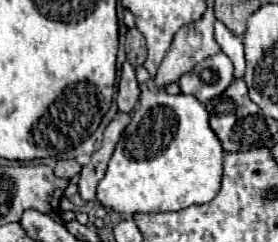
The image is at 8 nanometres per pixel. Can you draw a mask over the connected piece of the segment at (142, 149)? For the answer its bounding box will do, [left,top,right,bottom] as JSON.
[96,90,224,216]

